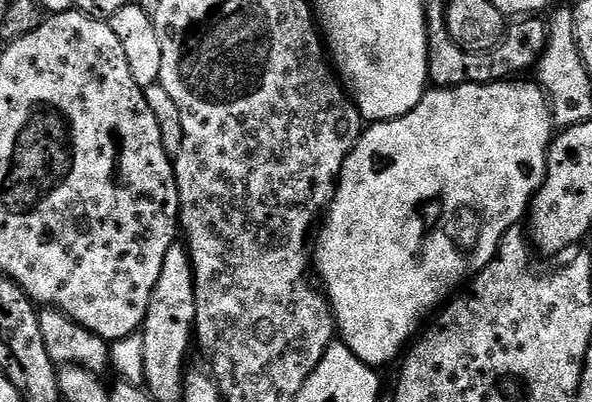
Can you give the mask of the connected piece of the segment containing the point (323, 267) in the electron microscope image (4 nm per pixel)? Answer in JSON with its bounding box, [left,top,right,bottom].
[311,79,555,367]

